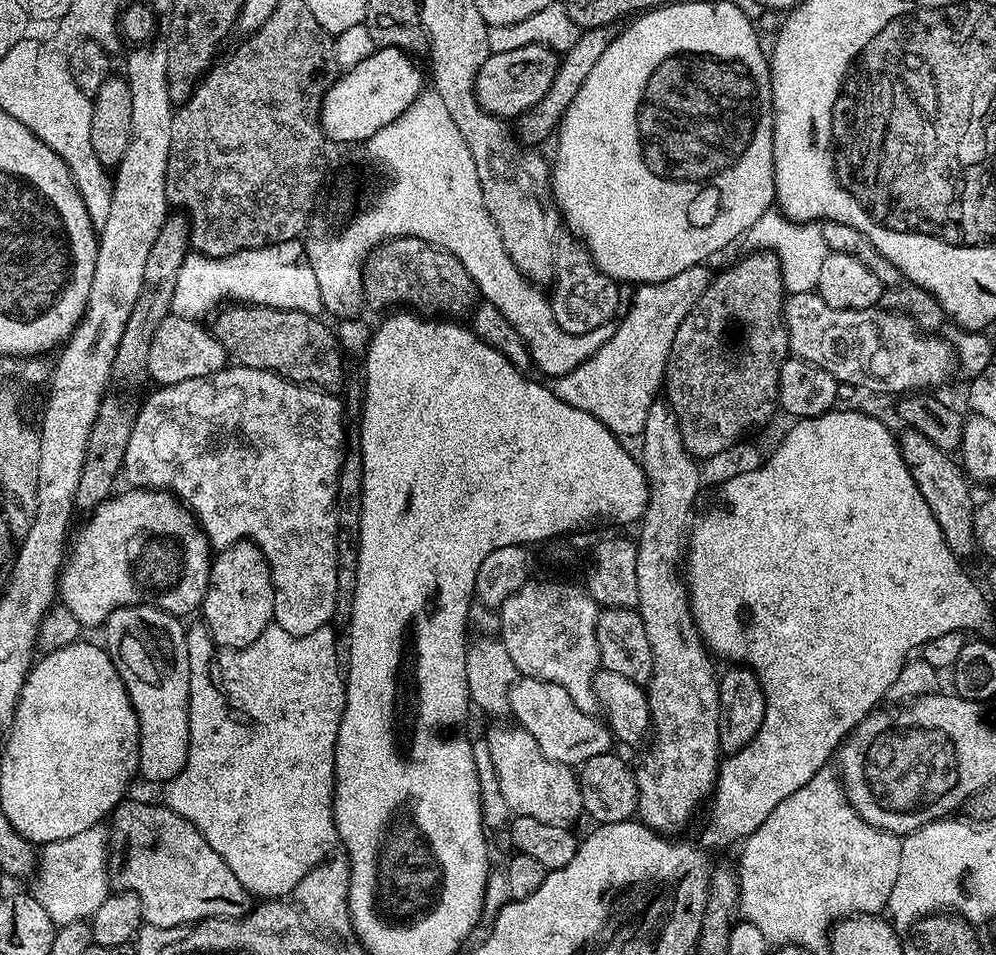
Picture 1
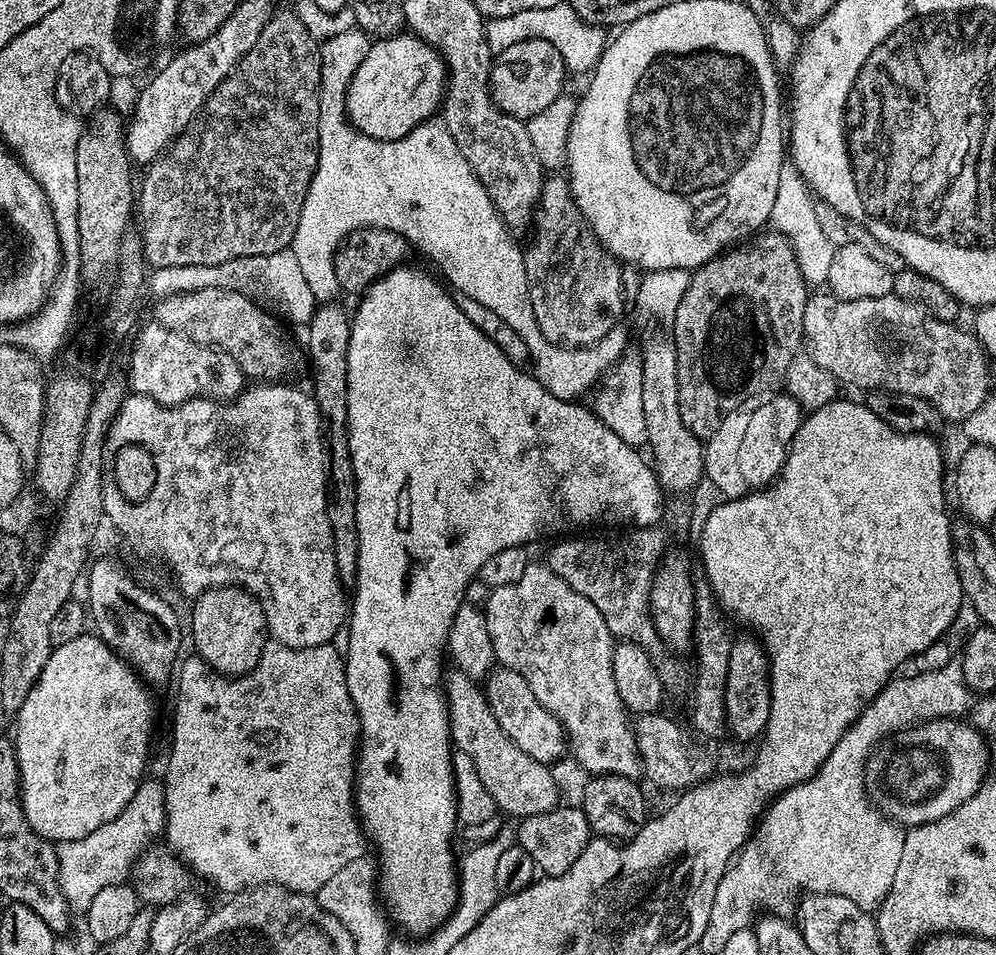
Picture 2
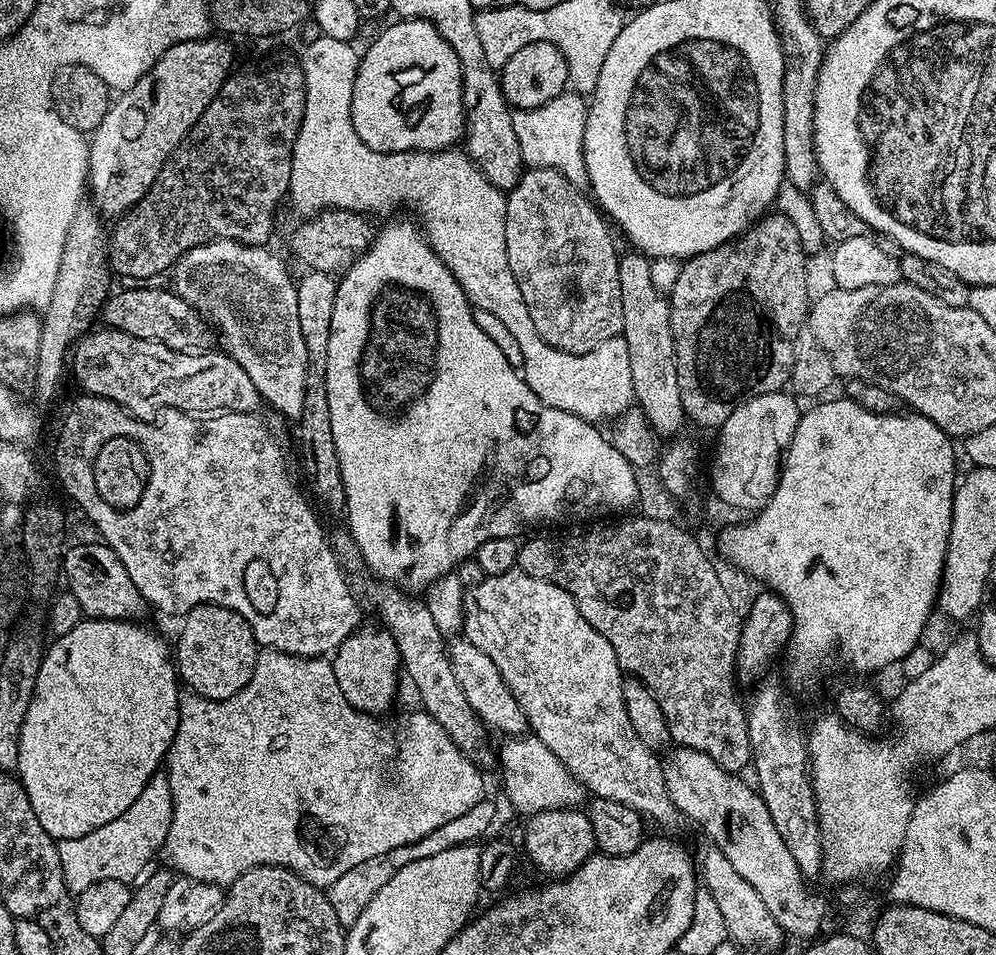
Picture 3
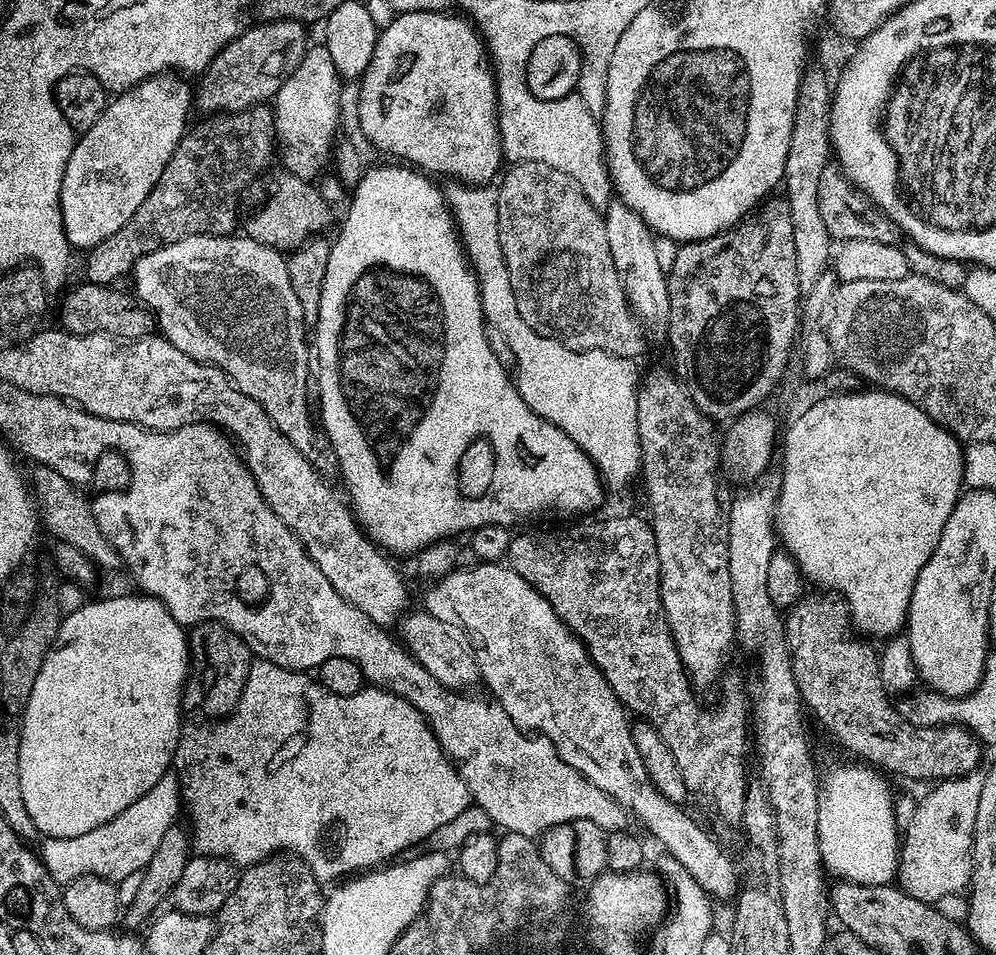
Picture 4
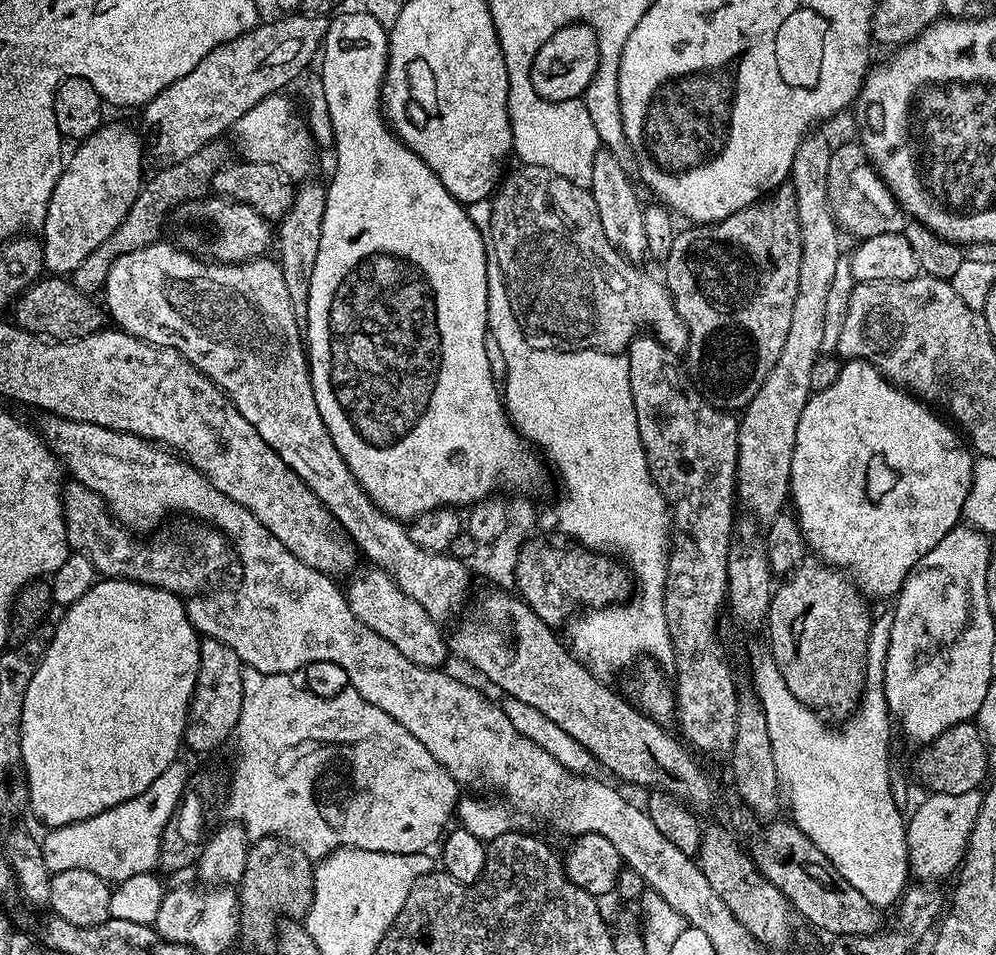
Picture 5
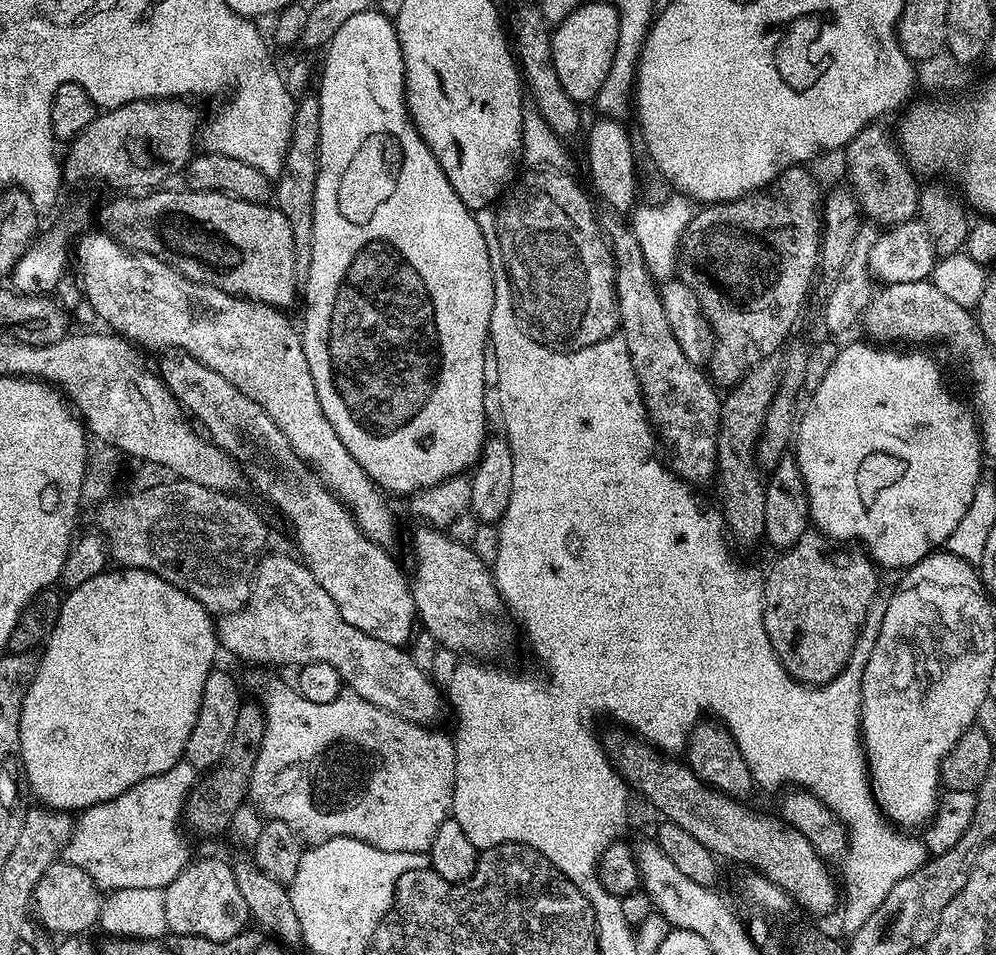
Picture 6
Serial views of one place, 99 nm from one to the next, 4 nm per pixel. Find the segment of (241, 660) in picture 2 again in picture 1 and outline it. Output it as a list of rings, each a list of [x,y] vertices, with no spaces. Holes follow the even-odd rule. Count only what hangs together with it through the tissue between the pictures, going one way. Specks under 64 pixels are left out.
[[[240,540],[215,553],[202,605],[202,623],[218,648],[245,648],[273,623],[272,575],[264,555],[251,540]]]

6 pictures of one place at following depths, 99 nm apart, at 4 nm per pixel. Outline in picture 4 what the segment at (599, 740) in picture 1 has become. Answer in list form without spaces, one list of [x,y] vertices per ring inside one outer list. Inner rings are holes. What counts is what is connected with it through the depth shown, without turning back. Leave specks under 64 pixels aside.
[[[423,610],[409,611],[399,621],[399,639],[403,647],[412,653],[412,657],[435,678],[444,688],[457,690],[471,689],[472,683],[480,680],[480,668],[469,641],[463,632],[453,624],[442,622]],[[404,639],[404,640],[403,640]]]

